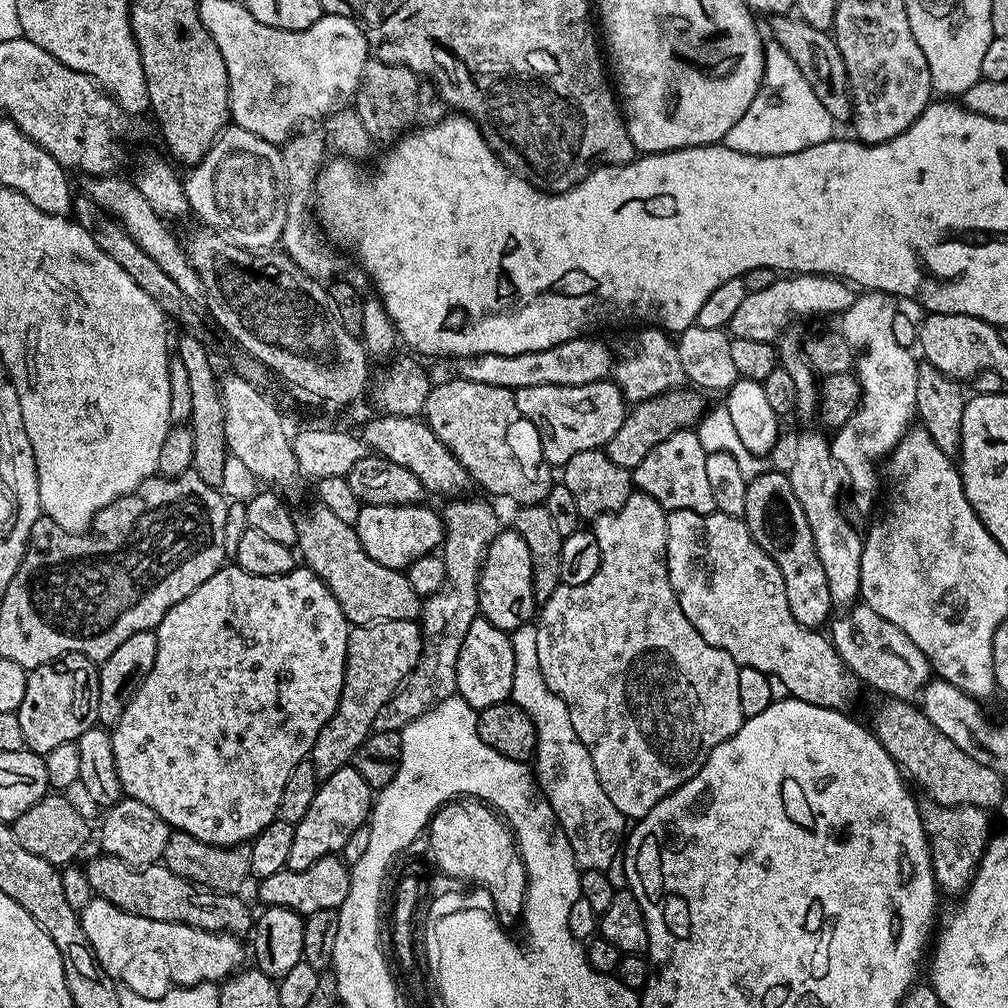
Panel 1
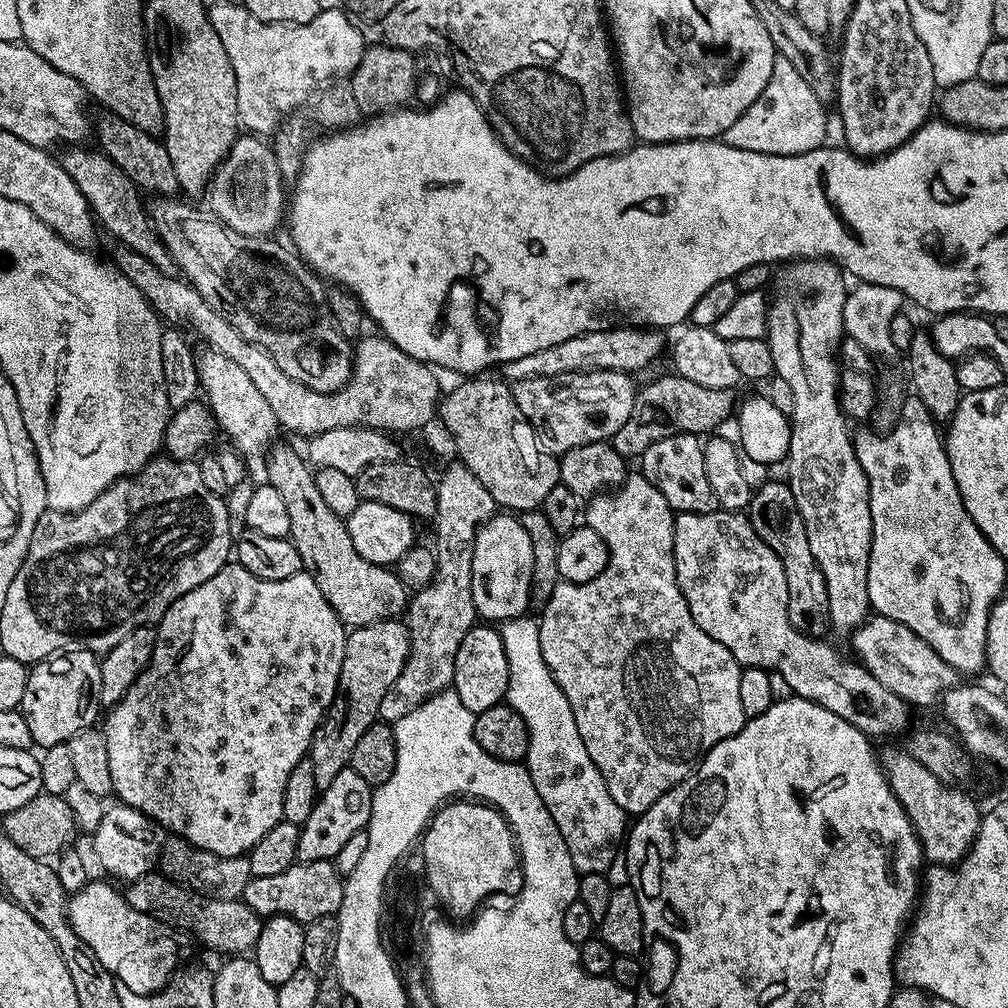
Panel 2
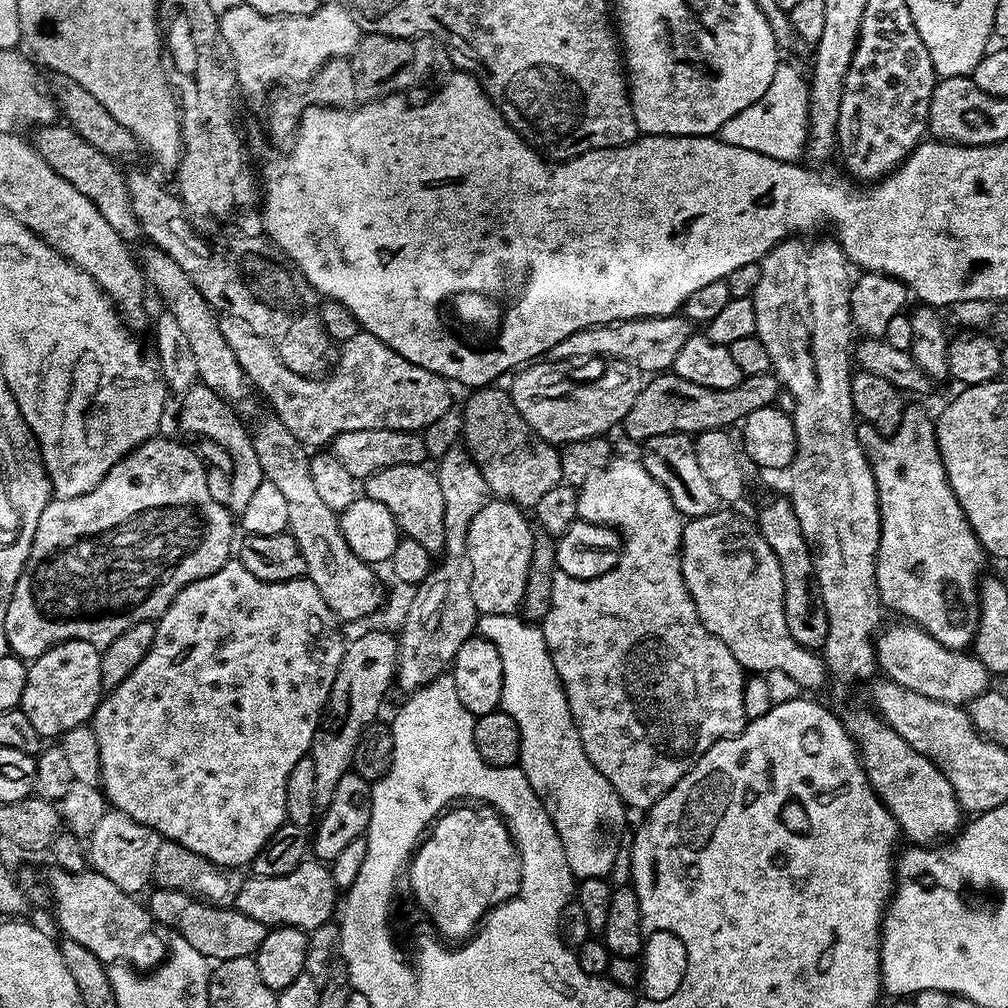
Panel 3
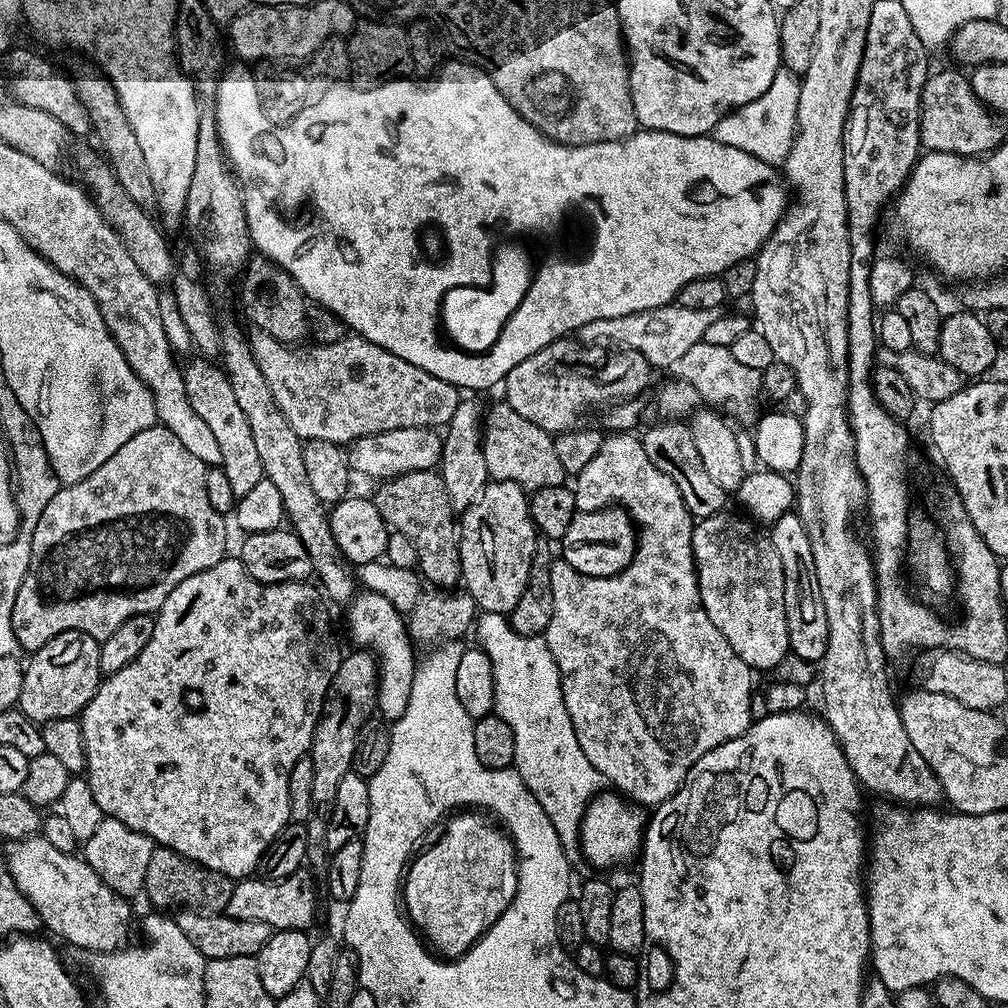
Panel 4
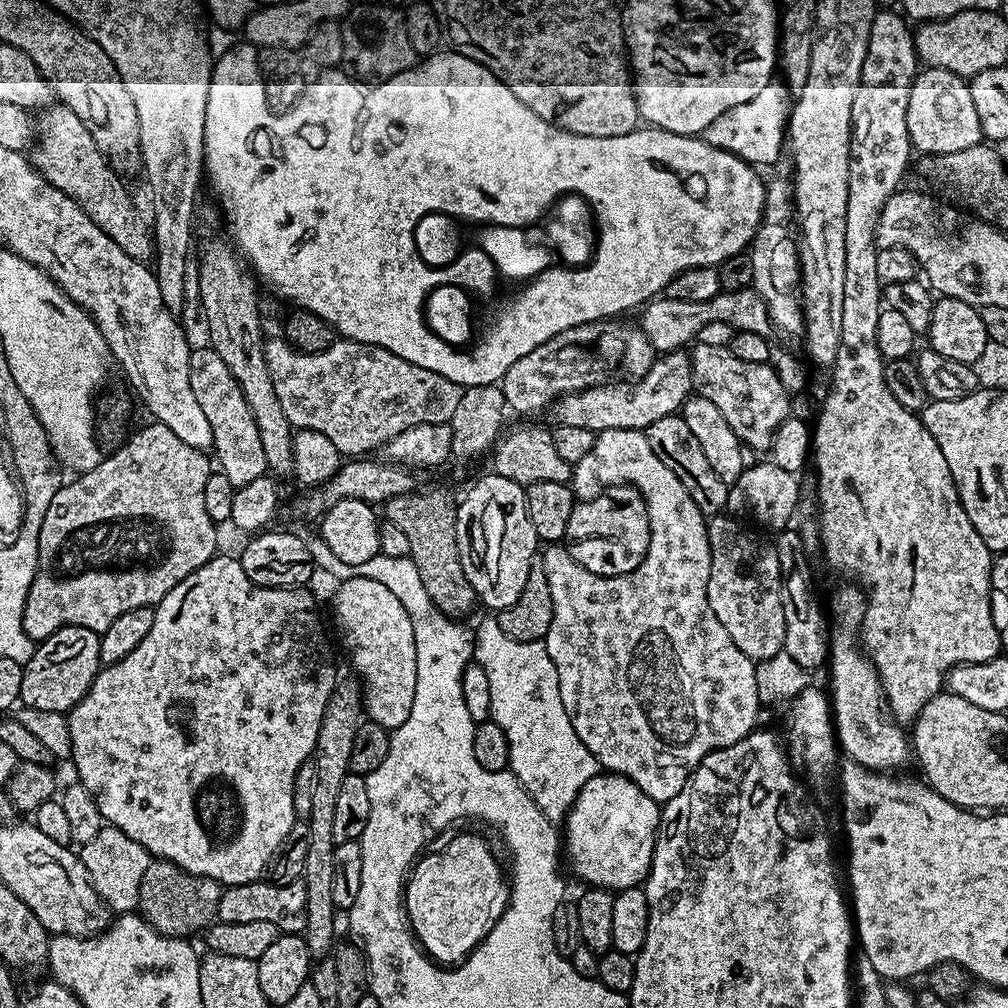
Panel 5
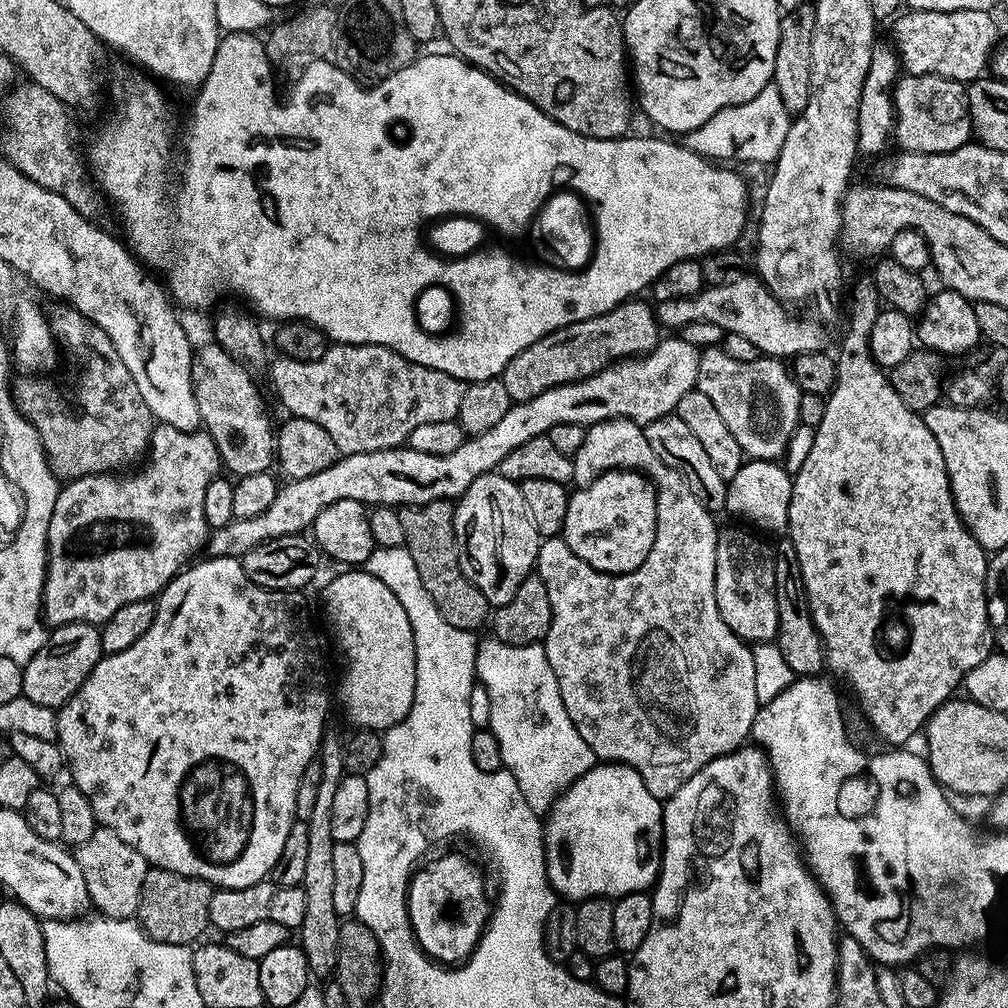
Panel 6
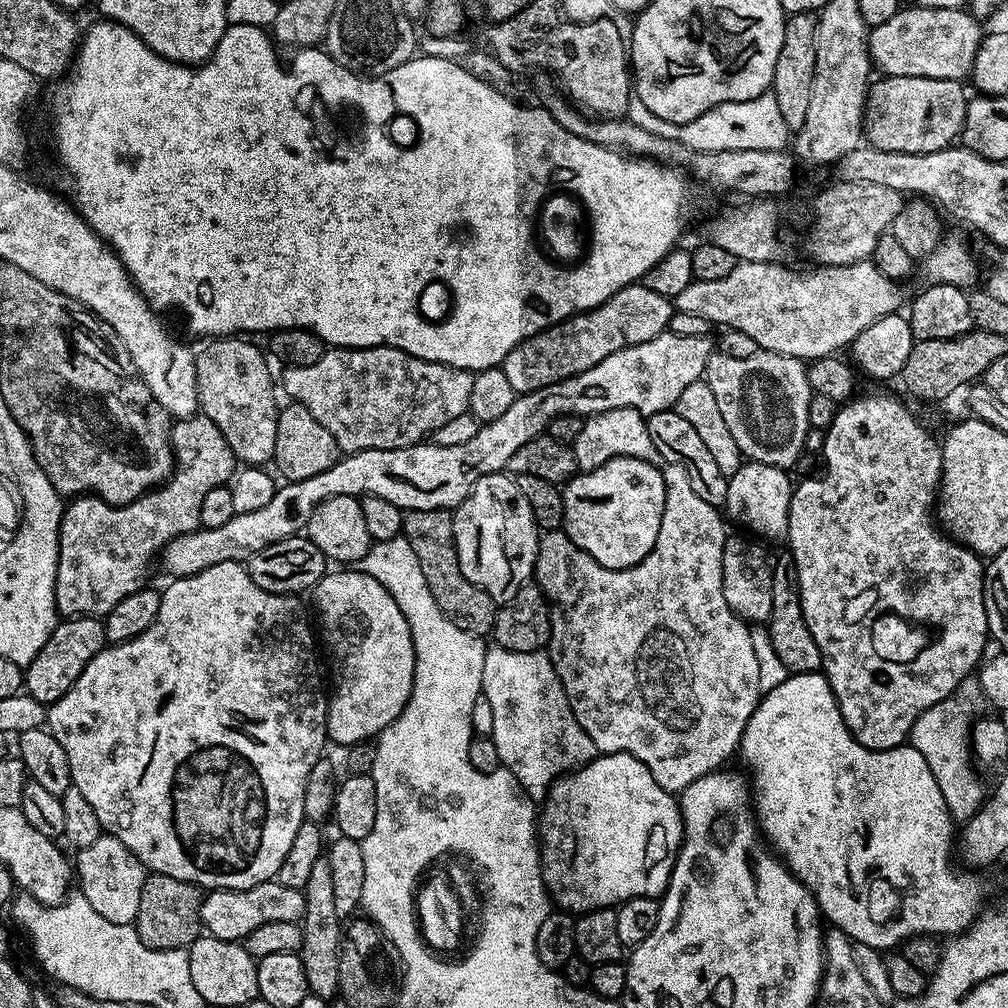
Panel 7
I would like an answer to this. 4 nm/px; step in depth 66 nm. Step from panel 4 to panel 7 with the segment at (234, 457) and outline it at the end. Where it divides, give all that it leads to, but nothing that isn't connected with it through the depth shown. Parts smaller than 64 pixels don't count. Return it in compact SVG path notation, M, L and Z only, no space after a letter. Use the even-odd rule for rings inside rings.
M216 338L205 343L208 345L201 352L195 353L196 402L202 415L222 430L222 438L226 438L237 461L249 467L259 467L267 465L274 454L278 388L272 385L269 357L248 340L251 339Z

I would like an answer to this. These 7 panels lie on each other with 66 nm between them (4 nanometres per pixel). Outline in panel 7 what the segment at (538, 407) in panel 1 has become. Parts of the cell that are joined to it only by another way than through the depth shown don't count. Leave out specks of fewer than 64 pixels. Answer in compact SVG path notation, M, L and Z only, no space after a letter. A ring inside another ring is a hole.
M643 282L628 284L597 308L591 308L589 312L579 312L576 316L569 316L562 323L552 324L538 334L526 338L518 346L514 346L514 350L510 350L510 354L506 354L504 359L502 365L504 373L517 394L533 392L542 386L562 382L574 374L582 374L582 370L590 370L590 366L598 366L598 362L602 362L602 358L610 358L614 350L622 350L626 346L638 346L638 342L650 342L650 338L666 331L673 311L674 304L669 297L654 294L654 290L650 290Z

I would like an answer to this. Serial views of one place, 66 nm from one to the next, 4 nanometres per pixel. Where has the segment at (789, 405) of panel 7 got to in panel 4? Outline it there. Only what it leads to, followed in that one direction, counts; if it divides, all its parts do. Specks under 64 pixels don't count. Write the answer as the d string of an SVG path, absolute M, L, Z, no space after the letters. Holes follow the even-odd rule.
M701 340L699 344L690 346L686 354L682 354L678 371L680 371L678 372L679 379L690 382L690 386L698 390L700 399L705 405L716 410L723 410L733 421L741 420L744 424L751 425L757 419L756 399L761 399L762 396L761 373L740 365L730 355L728 348L710 346L710 342Z

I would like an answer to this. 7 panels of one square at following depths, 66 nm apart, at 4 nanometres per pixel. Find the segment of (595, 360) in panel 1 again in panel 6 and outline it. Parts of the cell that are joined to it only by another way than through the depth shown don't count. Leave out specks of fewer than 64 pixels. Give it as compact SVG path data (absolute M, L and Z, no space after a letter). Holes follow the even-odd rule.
M742 274L734 282L706 286L693 296L659 301L654 308L656 318L665 329L672 330L679 330L690 322L714 322L714 326L722 326L725 334L738 334L754 342L768 358L791 358L803 352L825 351L822 325L791 316L788 313L791 311L773 296L759 275L748 275Z

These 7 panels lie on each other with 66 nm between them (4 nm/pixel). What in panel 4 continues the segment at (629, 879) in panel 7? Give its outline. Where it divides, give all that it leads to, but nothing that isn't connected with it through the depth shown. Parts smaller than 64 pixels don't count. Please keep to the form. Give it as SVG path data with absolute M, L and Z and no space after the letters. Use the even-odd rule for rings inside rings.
M612 790L601 791L588 803L584 820L580 823L580 851L583 853L583 859L587 863L592 863L596 868L616 868L619 864L626 863L627 860L635 861L644 843L646 827L646 816L643 816L639 811L643 812L633 801L623 795Z

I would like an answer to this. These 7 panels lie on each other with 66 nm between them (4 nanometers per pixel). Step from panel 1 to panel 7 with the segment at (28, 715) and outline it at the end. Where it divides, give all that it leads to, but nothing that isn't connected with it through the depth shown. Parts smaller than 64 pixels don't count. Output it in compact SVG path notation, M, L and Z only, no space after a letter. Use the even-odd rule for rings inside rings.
M79 615L61 619L46 646L42 646L42 650L38 650L36 657L23 669L27 695L45 706L62 698L62 694L66 694L66 690L78 682L78 674L86 670L86 662L100 653L105 644L104 626L97 617Z

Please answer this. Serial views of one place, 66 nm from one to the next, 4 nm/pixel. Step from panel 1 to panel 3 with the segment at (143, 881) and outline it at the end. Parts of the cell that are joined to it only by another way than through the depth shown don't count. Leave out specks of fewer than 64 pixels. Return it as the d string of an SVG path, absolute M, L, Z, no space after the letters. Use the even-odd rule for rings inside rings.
M165 888L149 891L147 896L146 907L153 921L157 925L165 924L166 927L173 928L171 931L175 935L190 942L190 946L194 946L198 954L207 956L212 962L247 956L255 957L270 930L269 925L254 922L254 918L246 918L246 914L239 912L235 906L214 908L210 904L194 899L193 896Z

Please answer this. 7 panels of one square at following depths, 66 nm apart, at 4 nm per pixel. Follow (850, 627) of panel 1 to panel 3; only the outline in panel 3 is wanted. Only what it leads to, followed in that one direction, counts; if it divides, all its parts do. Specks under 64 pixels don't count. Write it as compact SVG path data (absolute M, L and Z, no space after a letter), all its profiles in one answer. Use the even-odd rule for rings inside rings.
M911 622L896 623L900 624L885 627L874 640L877 665L887 679L898 682L898 686L906 686L906 690L914 690L914 694L961 706L989 691L989 670L975 655L942 646Z

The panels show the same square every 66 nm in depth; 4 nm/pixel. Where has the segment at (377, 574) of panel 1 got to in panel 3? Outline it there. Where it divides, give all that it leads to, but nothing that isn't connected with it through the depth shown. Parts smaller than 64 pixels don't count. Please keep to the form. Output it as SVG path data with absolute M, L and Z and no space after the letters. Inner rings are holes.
M268 414L257 428L253 427L251 434L265 480L274 482L284 495L290 513L288 532L294 542L298 542L302 558L306 558L306 579L318 586L318 594L322 594L326 606L330 606L337 620L364 620L374 615L384 604L384 588L376 577L377 569L362 562L362 558L346 546L339 515L326 506L310 479L309 449L298 442L298 438L294 438L294 434L290 434L290 430L286 430L284 423L274 414Z

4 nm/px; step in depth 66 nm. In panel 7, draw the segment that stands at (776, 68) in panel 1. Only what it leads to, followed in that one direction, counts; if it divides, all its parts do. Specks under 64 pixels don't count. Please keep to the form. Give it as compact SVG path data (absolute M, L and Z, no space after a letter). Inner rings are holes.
M766 91L758 98L750 98L742 102L726 102L698 114L685 124L675 124L660 120L658 114L650 114L646 110L642 98L633 95L628 101L627 119L633 120L642 130L650 130L662 138L670 138L682 142L682 146L690 146L690 150L713 152L714 150L774 150L787 149L790 144L790 129L778 110L778 98L772 91Z

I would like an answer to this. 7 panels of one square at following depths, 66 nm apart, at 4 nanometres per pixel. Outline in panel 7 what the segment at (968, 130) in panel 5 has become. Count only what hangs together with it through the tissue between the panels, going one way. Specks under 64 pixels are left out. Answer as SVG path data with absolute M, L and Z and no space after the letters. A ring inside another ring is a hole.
M885 75L879 79L871 81L864 113L864 134L871 147L894 154L926 154L949 147L959 137L970 99L961 81Z

